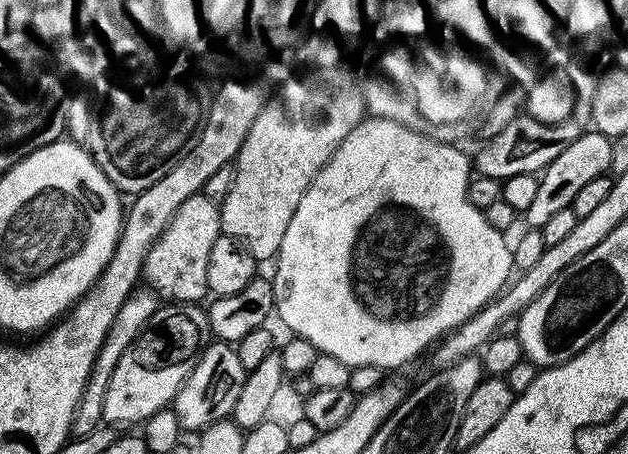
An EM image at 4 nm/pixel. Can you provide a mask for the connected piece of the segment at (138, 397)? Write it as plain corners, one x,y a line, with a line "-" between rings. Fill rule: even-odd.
156,308
151,320
117,359
103,392
101,417
108,426
138,426
174,402
175,393
187,375
189,362
200,348
199,329
194,319
179,309
182,308

